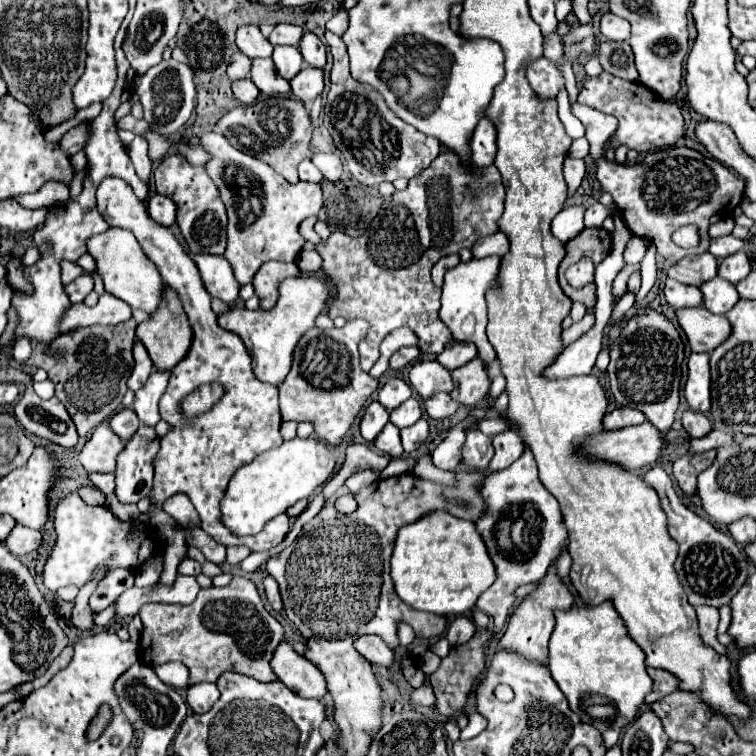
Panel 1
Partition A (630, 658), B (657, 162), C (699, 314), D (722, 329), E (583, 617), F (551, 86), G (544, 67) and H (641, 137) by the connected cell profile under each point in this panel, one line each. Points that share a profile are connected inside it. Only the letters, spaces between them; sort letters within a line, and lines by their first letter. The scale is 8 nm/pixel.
A E
B
C D
F G
H

